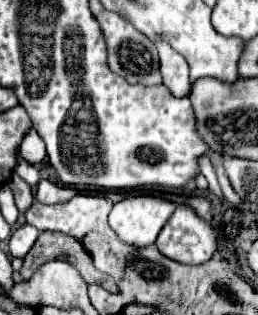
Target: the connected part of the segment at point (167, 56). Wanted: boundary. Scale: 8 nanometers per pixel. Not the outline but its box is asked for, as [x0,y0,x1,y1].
[156,43,190,97]

